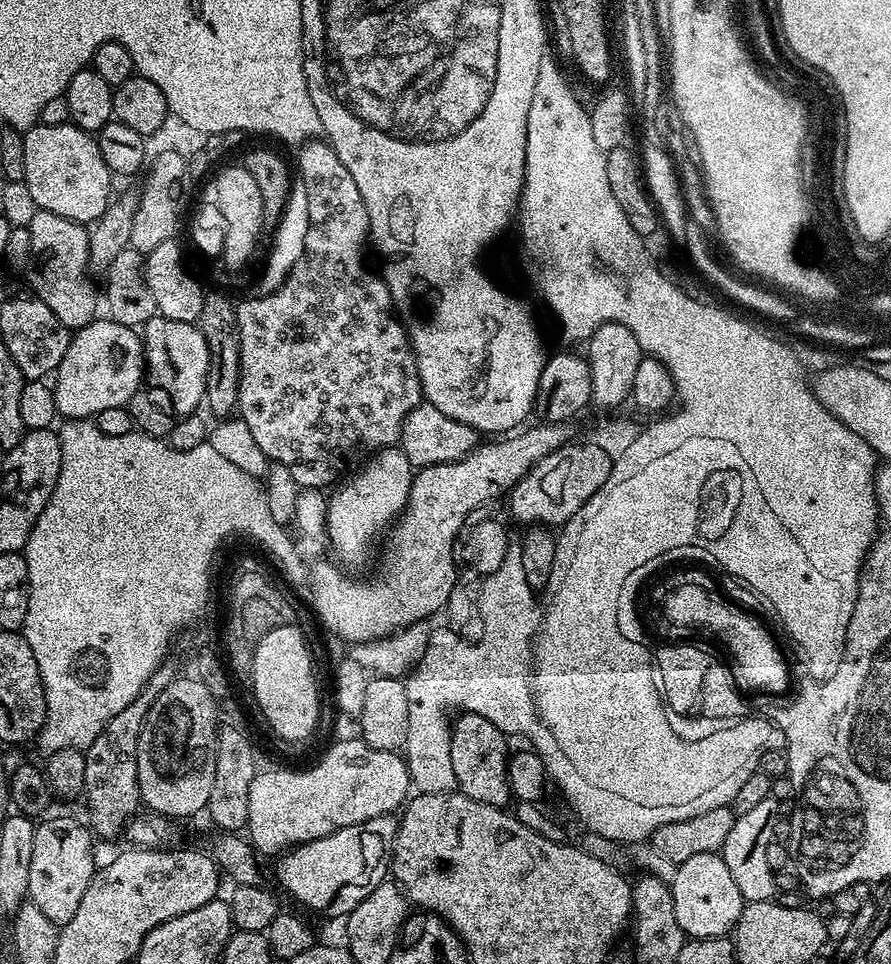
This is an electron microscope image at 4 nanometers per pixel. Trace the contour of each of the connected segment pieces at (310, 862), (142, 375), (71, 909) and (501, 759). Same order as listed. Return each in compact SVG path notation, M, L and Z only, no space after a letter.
M385 814L354 826L342 826L342 830L334 830L329 836L308 844L297 844L277 859L280 861L276 864L276 880L310 911L347 917L354 906L370 894L370 890L385 883L390 872L392 843L397 827L397 817Z
M97 318L86 327L75 329L72 332L70 346L66 346L66 354L62 354L62 362L55 370L55 380L56 384L51 385L51 390L56 411L68 420L95 418L102 410L110 410L113 406L125 407L146 380L144 342L141 333L130 326L122 326L111 318Z
M56 816L53 820L44 818L36 824L34 834L34 851L30 857L30 886L28 900L50 922L62 926L74 918L78 906L82 902L82 894L86 894L86 886L90 886L92 875L96 873L98 861L92 853L93 833L87 823L75 820L72 816Z
M473 712L459 713L452 721L452 737L450 738L450 766L454 766L454 778L457 789L466 798L474 798L474 802L482 802L486 806L504 808L507 800L513 799L508 781L508 758L510 755L509 737L494 722L482 718Z

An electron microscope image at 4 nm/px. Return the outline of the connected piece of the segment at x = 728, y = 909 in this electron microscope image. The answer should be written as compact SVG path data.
M714 852L694 854L694 858L686 858L686 862L675 865L673 872L676 873L670 879L670 887L674 898L674 918L678 918L678 926L682 926L685 937L701 940L711 936L728 936L740 921L746 902L723 855Z

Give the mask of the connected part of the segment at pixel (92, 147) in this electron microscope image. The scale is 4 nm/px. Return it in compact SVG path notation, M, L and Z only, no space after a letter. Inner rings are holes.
M38 122L23 133L23 139L25 144L24 185L34 197L37 209L50 214L62 214L62 218L70 218L85 226L91 226L95 220L102 218L102 214L108 209L114 196L114 191L112 192L114 177L106 162L102 162L102 150L98 150L95 135L84 132L78 125L71 122L58 126L46 126Z

